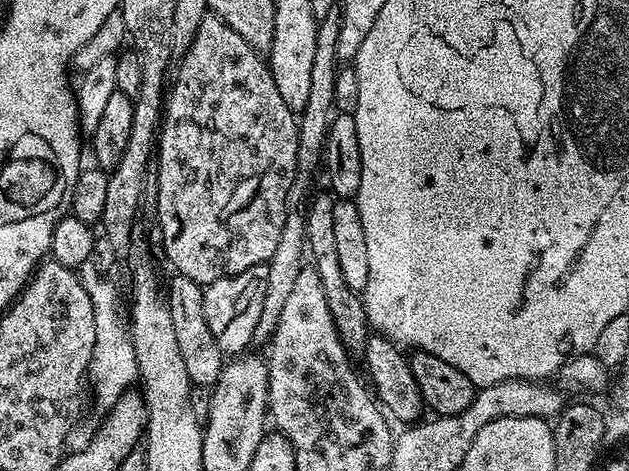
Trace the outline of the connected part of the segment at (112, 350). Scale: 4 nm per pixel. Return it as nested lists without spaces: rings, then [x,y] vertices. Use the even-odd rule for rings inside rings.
[[[94,266],[87,267],[81,273],[82,285],[88,292],[94,307],[94,322],[96,324],[96,342],[94,356],[90,360],[89,379],[94,379],[94,396],[102,410],[109,409],[110,405],[131,387],[138,375],[138,363],[134,347],[130,341],[130,334],[124,325],[124,320],[118,317],[118,288],[106,276],[101,276]]]

